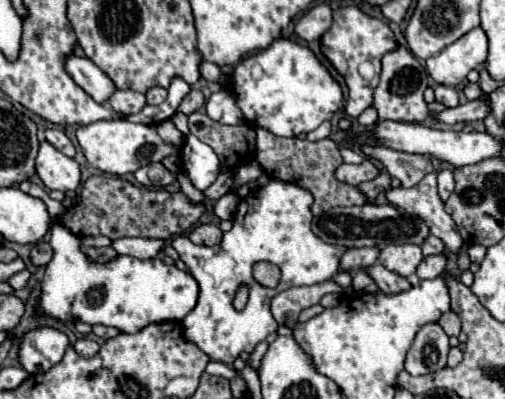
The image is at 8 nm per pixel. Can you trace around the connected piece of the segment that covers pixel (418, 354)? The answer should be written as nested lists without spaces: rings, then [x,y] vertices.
[[[426,324],[416,334],[414,344],[408,350],[404,368],[412,376],[442,370],[446,366],[448,350],[450,350],[448,336],[440,328],[440,324]]]

